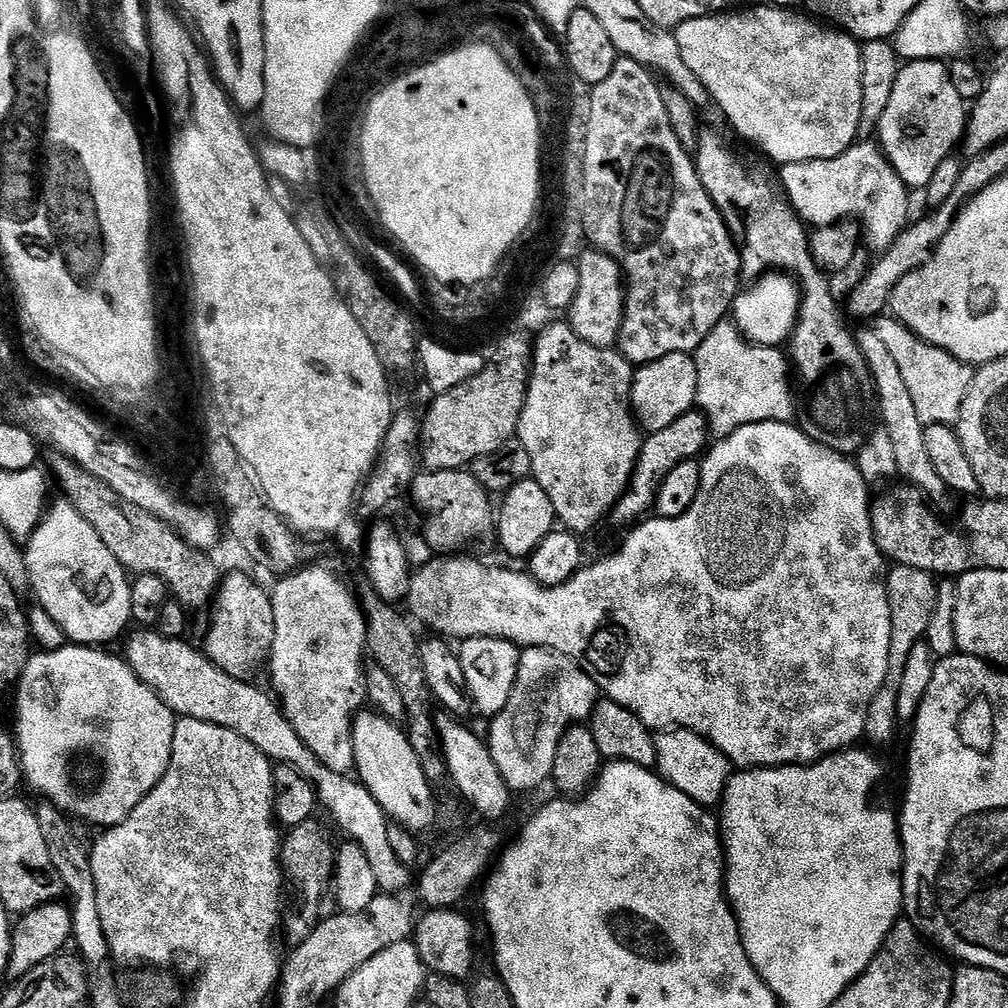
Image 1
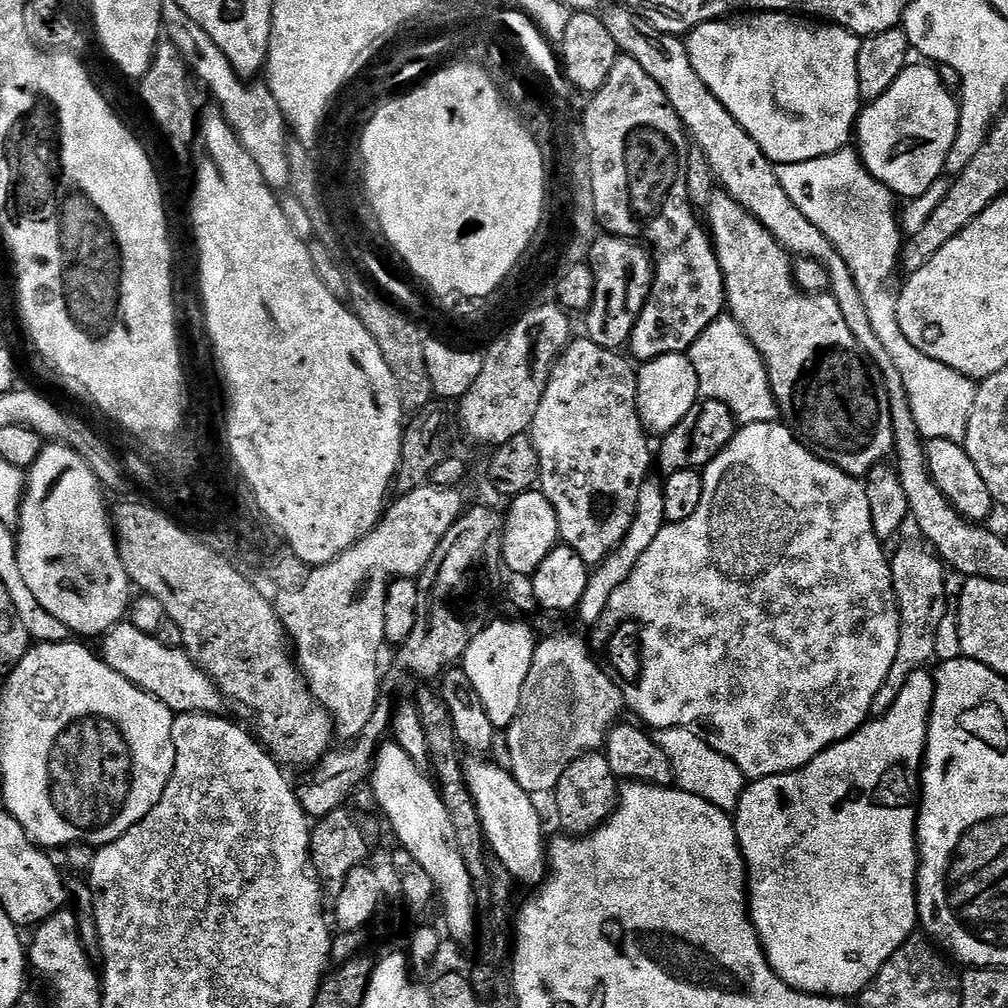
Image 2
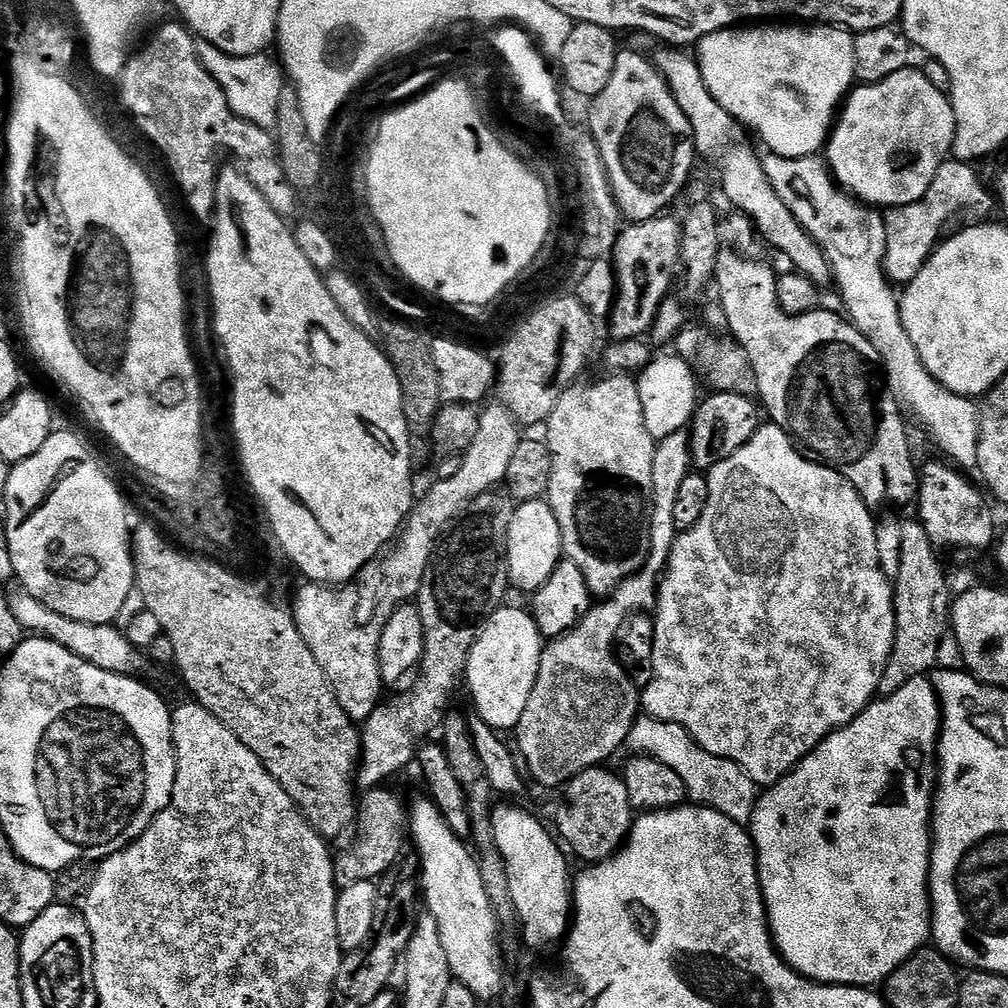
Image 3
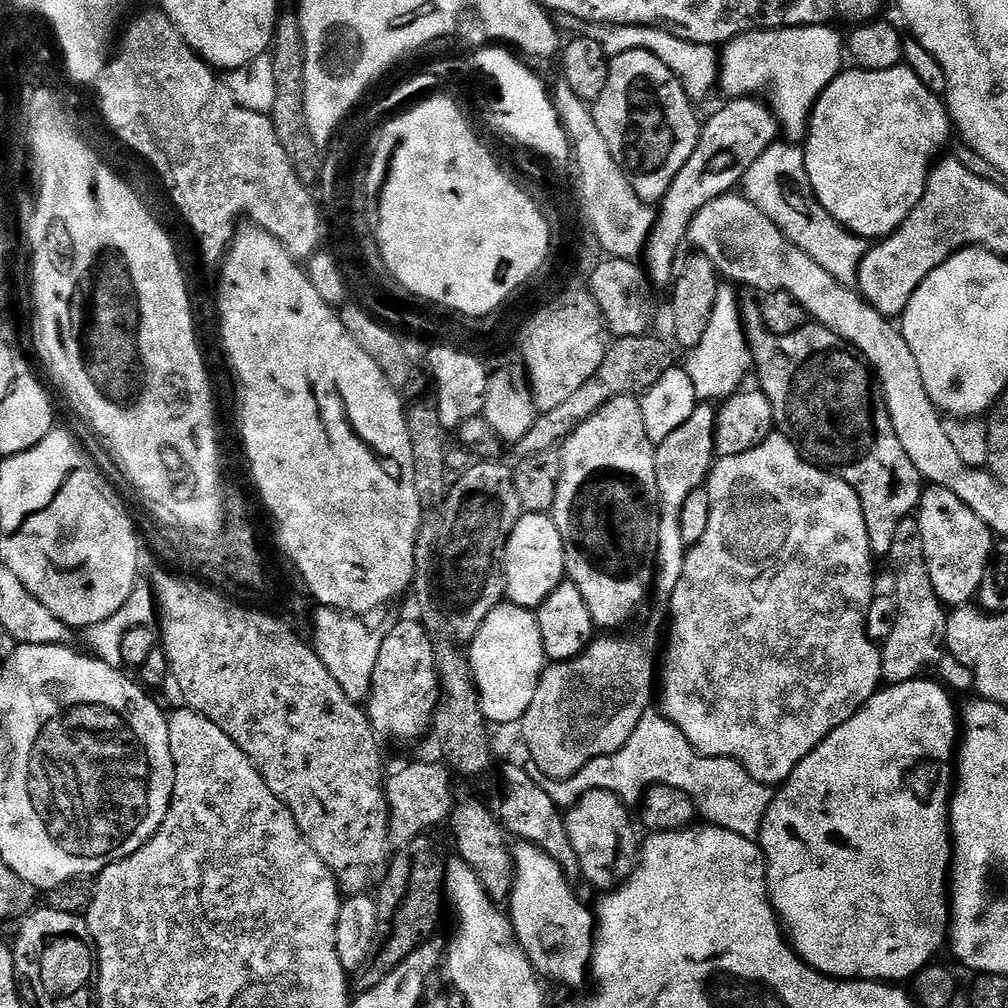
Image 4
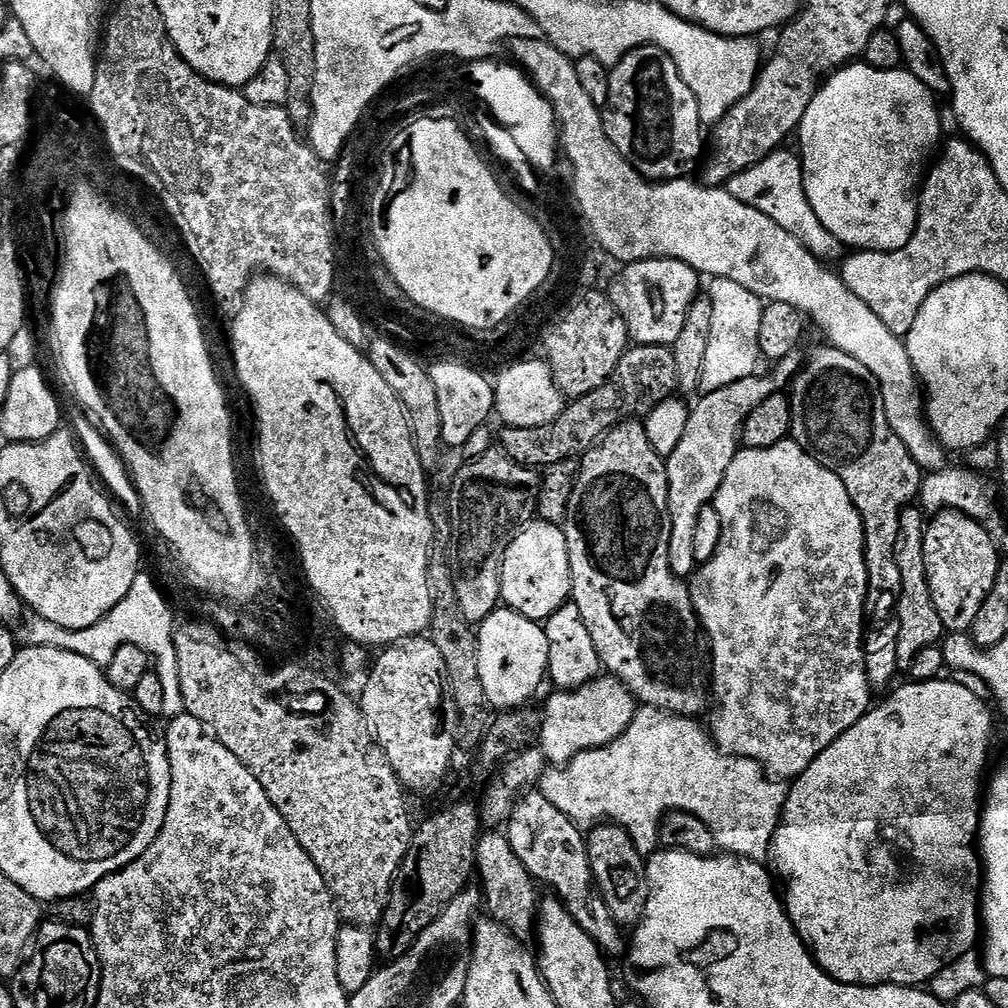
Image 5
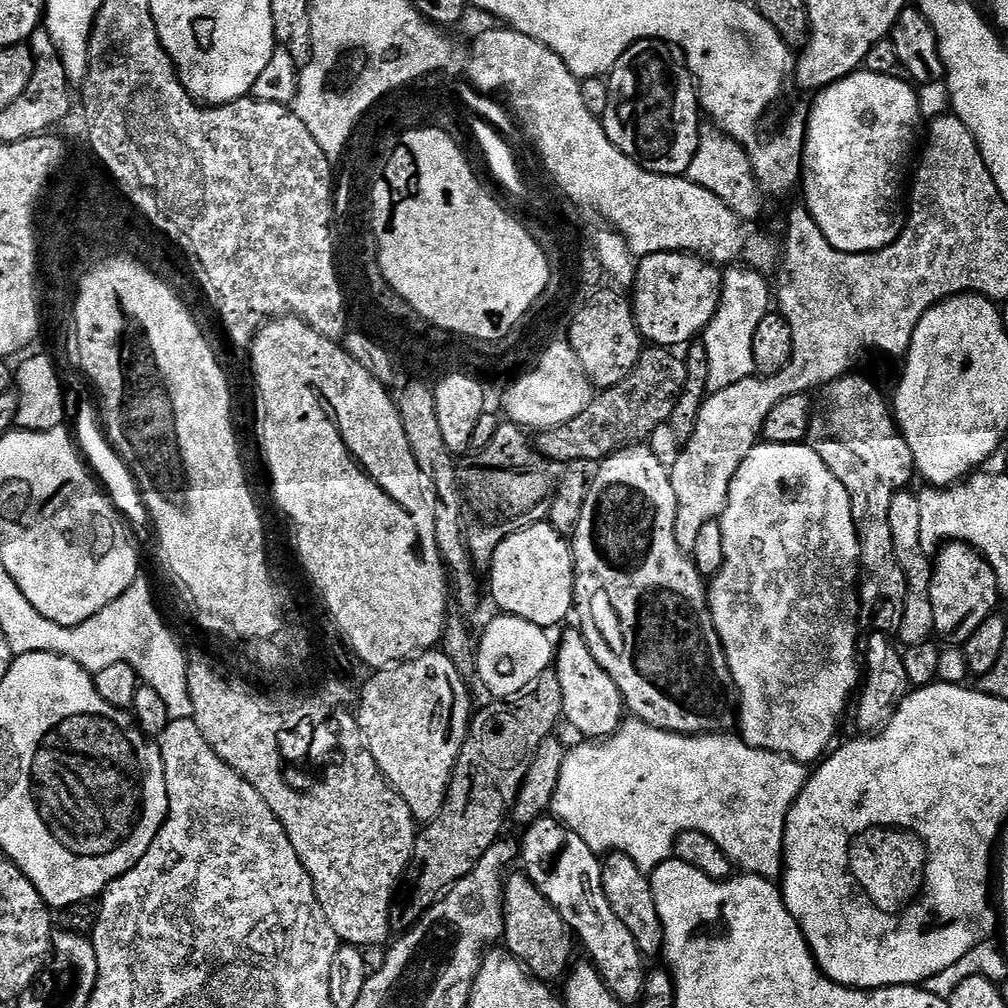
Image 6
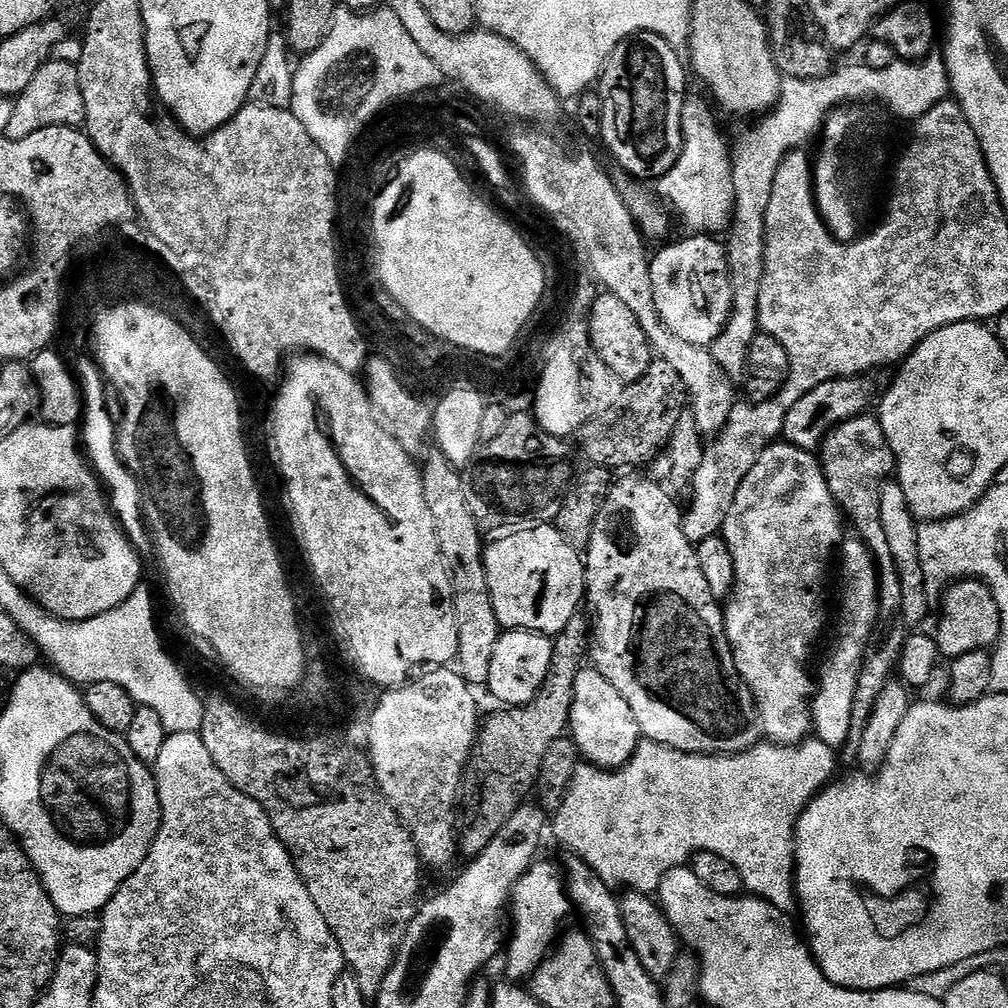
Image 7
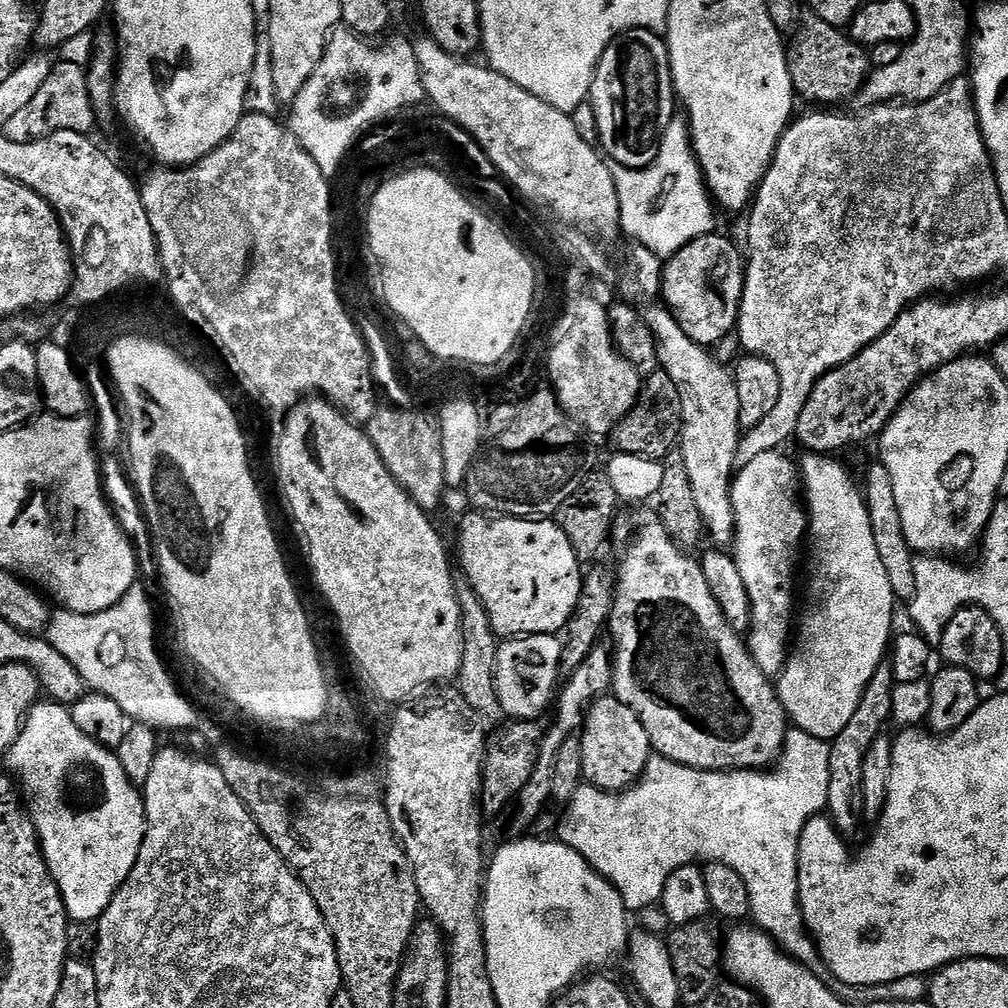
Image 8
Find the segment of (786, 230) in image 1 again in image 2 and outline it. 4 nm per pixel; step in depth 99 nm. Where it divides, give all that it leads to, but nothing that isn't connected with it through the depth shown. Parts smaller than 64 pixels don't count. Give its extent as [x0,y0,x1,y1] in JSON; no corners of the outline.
[706,190,894,477]

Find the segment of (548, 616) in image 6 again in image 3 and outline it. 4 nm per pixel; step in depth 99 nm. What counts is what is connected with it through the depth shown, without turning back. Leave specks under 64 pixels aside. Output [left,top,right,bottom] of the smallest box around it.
[504,499,564,594]

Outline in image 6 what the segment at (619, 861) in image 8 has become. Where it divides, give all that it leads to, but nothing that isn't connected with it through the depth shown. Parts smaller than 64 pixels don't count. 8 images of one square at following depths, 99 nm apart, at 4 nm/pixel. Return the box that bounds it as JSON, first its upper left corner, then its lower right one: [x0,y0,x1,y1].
[550,718,810,881]

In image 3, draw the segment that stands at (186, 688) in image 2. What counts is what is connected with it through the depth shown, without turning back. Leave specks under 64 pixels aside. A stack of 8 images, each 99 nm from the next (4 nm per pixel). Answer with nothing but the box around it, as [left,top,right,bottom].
[7,588,145,675]

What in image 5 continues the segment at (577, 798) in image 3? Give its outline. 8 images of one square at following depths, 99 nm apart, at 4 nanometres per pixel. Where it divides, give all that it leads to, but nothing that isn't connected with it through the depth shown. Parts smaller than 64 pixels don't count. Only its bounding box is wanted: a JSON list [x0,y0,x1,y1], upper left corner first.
[586,822,648,925]

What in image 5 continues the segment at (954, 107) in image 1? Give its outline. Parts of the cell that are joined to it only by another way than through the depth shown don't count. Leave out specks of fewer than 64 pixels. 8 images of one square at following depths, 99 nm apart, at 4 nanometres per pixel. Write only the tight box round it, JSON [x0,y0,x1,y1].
[798,62,942,252]

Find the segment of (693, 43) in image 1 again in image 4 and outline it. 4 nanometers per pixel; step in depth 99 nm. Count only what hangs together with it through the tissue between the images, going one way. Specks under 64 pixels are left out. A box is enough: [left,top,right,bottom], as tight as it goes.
[719,24,846,141]

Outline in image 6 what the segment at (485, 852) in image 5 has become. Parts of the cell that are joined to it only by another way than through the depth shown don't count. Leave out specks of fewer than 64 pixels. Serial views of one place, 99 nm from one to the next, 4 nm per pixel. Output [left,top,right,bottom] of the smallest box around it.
[503,871,573,982]

